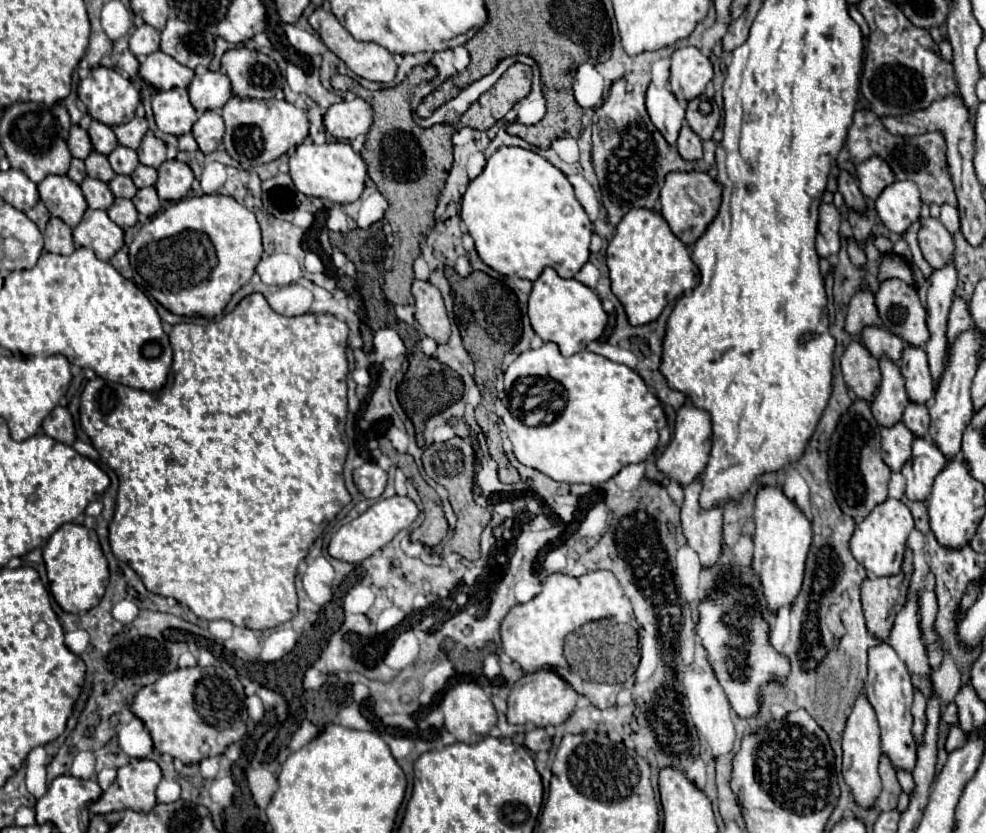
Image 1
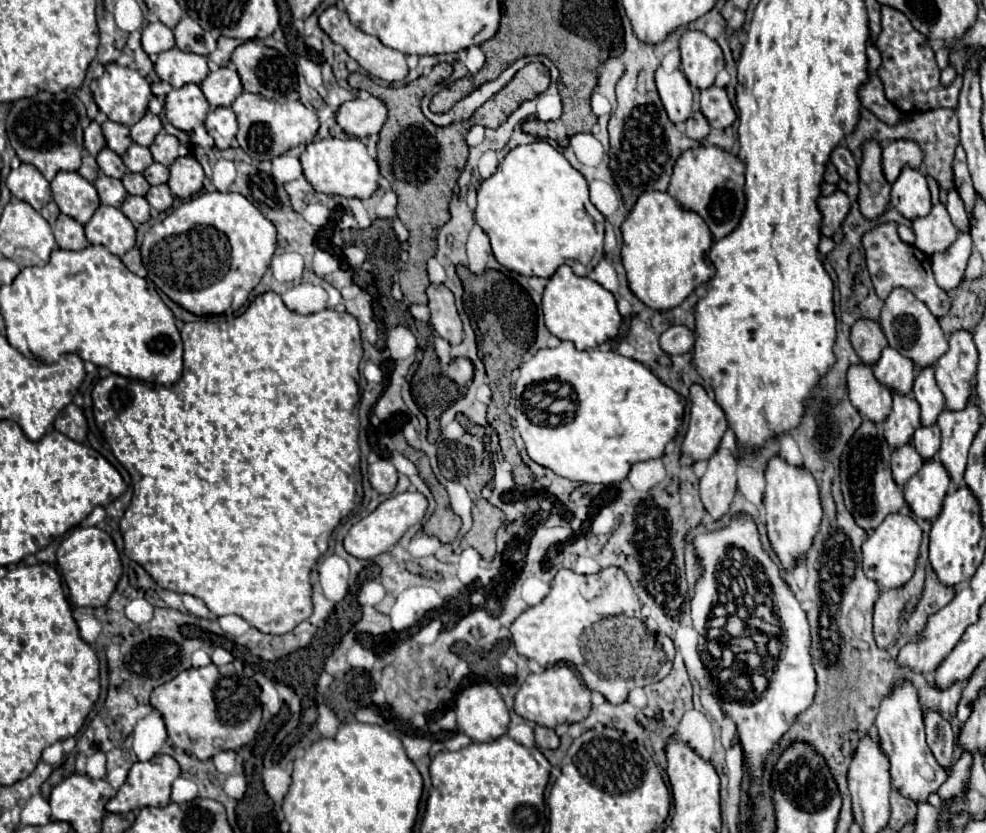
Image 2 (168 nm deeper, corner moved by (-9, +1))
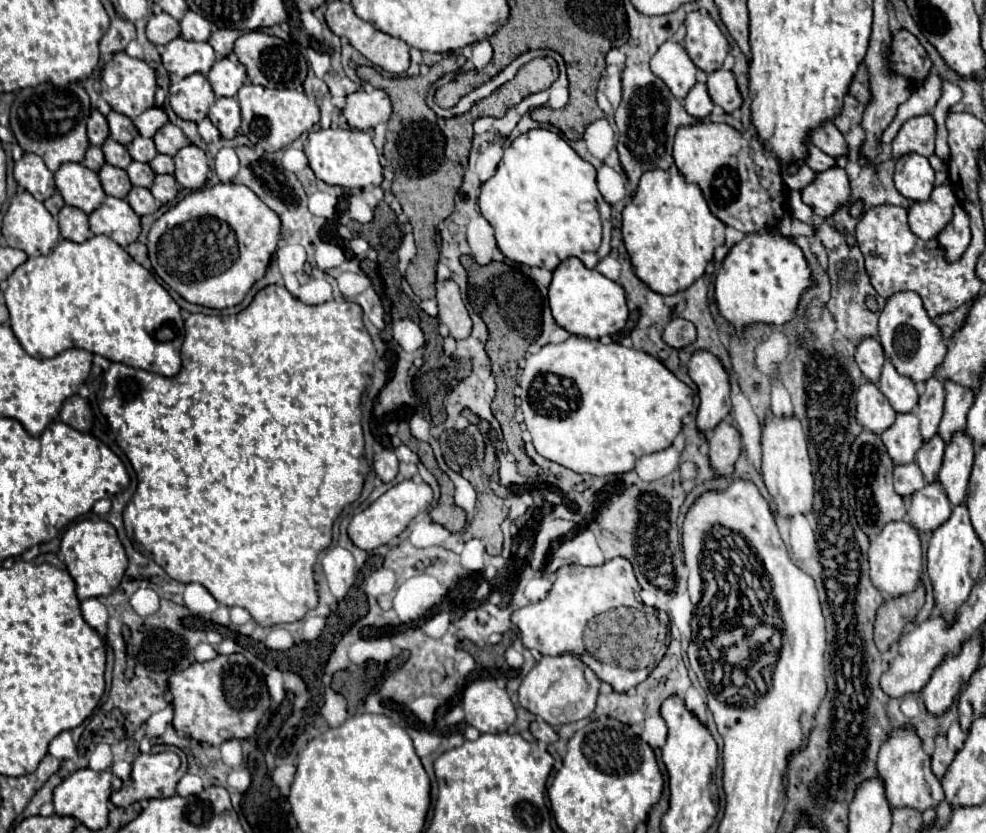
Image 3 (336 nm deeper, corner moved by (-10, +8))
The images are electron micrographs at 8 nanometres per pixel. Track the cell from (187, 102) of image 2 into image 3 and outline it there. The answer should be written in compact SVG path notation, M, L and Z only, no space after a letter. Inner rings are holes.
M194 73L170 85L170 105L174 113L188 121L202 121L208 109L214 105L216 95L206 79L206 75Z

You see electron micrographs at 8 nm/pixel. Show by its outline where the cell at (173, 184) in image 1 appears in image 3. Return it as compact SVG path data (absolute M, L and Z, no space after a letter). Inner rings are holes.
M186 145L180 149L180 153L174 155L176 181L186 189L200 189L206 183L208 175L208 157L206 153L196 145Z

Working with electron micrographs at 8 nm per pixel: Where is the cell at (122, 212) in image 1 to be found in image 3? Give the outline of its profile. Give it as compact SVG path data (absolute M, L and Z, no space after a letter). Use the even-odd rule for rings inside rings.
M132 187L132 191L128 193L126 201L130 203L130 207L136 211L136 215L148 215L148 213L154 213L158 207L156 207L156 199L152 197L150 189L144 189L144 187Z

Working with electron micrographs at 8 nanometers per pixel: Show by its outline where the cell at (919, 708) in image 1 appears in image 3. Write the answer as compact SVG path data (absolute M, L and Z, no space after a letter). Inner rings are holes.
M936 737L936 749L934 749L934 755L932 755L932 771L938 779L944 777L944 773L948 771L948 765L952 763L952 757L954 757L954 751L948 749L948 743L946 743L946 737Z

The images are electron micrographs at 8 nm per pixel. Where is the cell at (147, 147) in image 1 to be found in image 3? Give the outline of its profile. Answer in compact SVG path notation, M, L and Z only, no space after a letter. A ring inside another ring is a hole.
M166 123L162 129L158 129L158 133L154 135L154 143L156 143L156 149L160 153L166 153L166 155L176 155L182 147L186 147L190 141L186 139L186 135L182 133L180 127L172 125L172 123Z

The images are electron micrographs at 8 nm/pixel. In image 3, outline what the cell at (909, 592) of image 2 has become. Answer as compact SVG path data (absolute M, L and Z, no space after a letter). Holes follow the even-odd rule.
M918 585L916 591L896 599L888 599L878 609L876 623L874 623L874 641L880 653L888 651L890 645L896 639L900 639L904 627L914 621L922 605L924 605L924 585Z

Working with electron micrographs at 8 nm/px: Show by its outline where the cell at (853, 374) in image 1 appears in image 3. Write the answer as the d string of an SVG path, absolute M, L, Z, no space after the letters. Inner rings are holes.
M864 383L856 393L856 421L862 429L868 429L876 435L884 433L894 423L894 409L890 407L888 399L878 391L876 385Z

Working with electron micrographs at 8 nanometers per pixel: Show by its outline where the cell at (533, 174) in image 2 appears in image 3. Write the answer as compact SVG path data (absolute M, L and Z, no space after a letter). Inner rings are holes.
M540 127L512 141L496 173L482 185L478 203L484 219L496 229L504 257L554 271L568 257L578 257L588 269L602 259L598 199L602 197L596 187L596 169L558 133Z

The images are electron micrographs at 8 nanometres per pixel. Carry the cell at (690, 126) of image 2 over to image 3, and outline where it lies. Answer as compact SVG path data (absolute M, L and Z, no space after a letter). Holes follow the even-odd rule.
M696 83L690 89L690 93L684 97L684 107L686 107L686 111L690 115L694 115L698 119L704 119L704 117L708 117L712 113L714 103L712 103L712 99L710 99L708 89L706 89L704 83Z

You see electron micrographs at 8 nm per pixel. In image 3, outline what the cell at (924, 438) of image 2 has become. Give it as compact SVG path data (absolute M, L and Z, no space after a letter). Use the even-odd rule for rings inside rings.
M936 435L930 443L922 445L922 449L918 451L916 463L926 479L926 483L932 483L938 479L938 471L940 471L940 461L944 457L944 441L940 439L940 435Z

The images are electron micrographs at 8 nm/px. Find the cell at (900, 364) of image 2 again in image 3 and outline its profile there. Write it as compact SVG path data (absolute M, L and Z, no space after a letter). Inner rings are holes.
M890 361L884 363L878 389L884 393L884 397L888 397L890 405L892 405L892 409L896 413L910 413L910 411L914 411L916 401L918 401L916 385L908 377L898 375Z

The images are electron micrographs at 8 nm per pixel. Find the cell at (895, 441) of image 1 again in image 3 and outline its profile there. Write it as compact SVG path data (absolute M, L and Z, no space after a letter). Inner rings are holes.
M916 463L894 467L894 489L900 497L908 499L912 497L912 493L916 493L916 489L922 489L924 485L926 481Z

